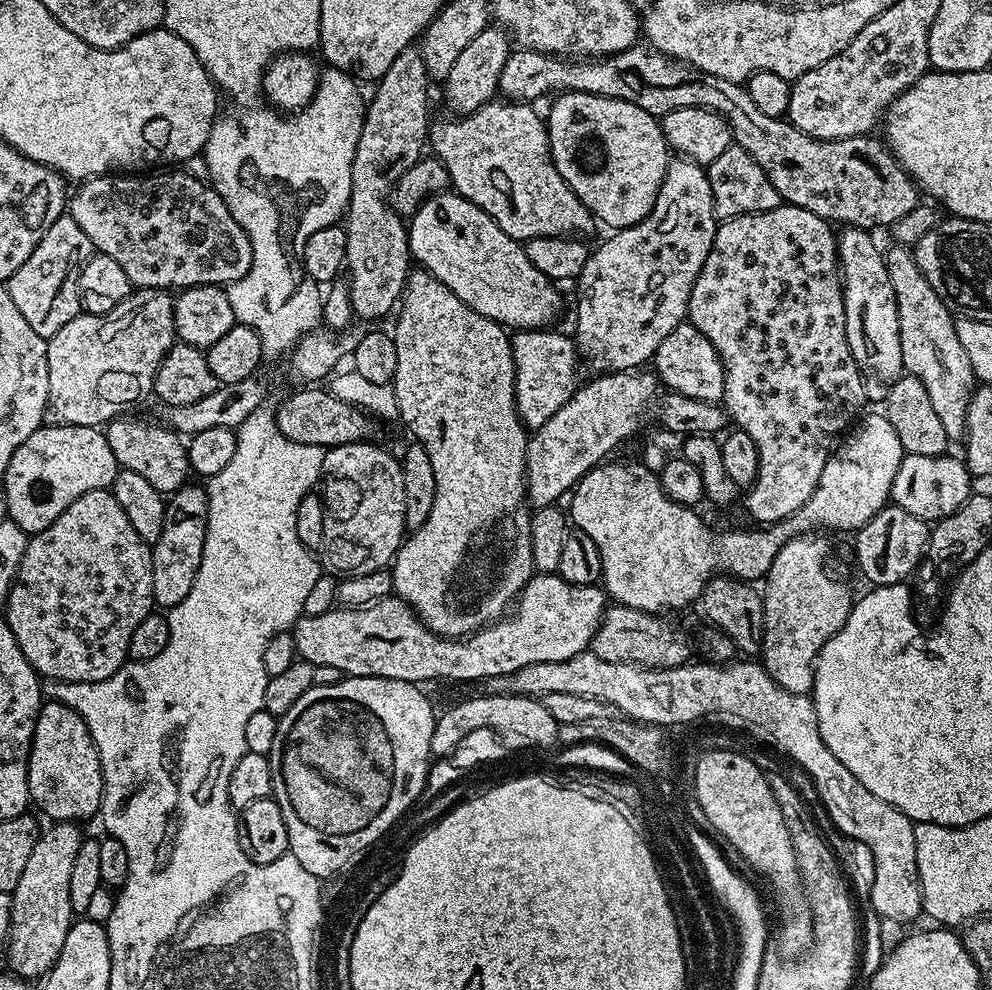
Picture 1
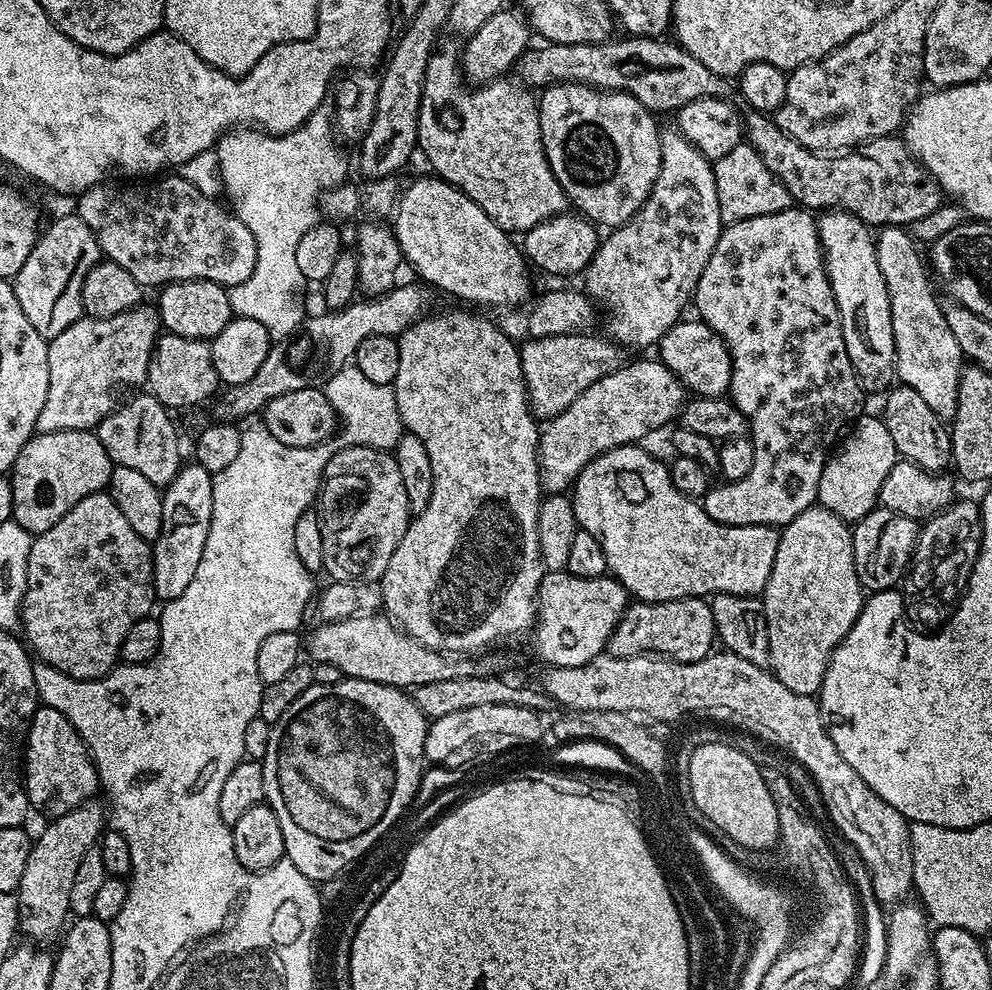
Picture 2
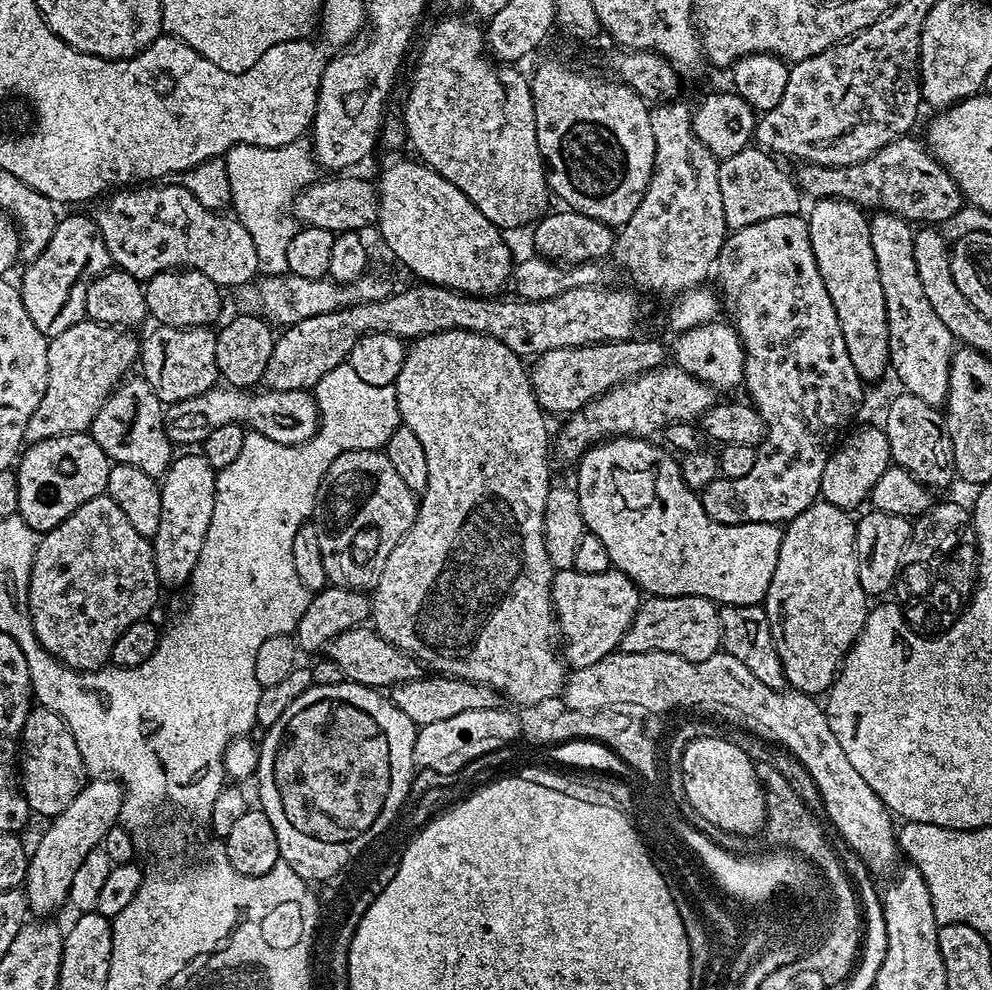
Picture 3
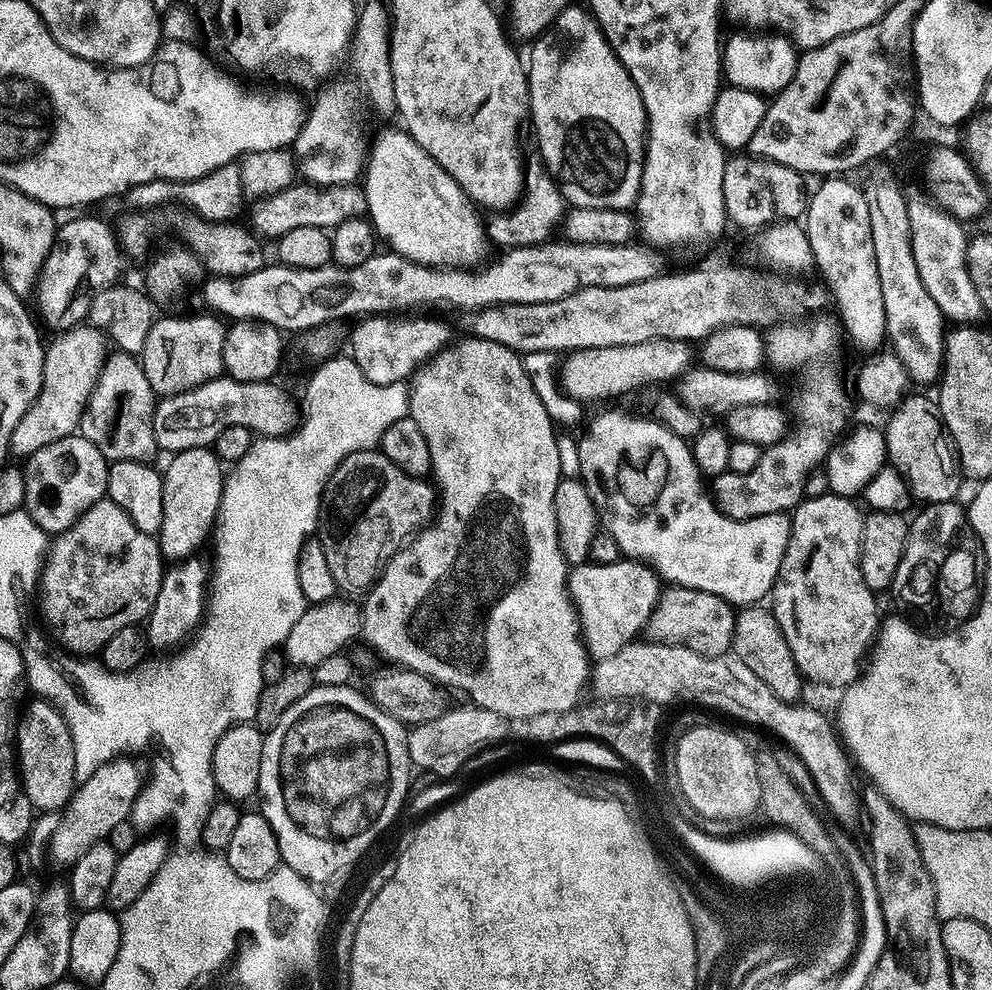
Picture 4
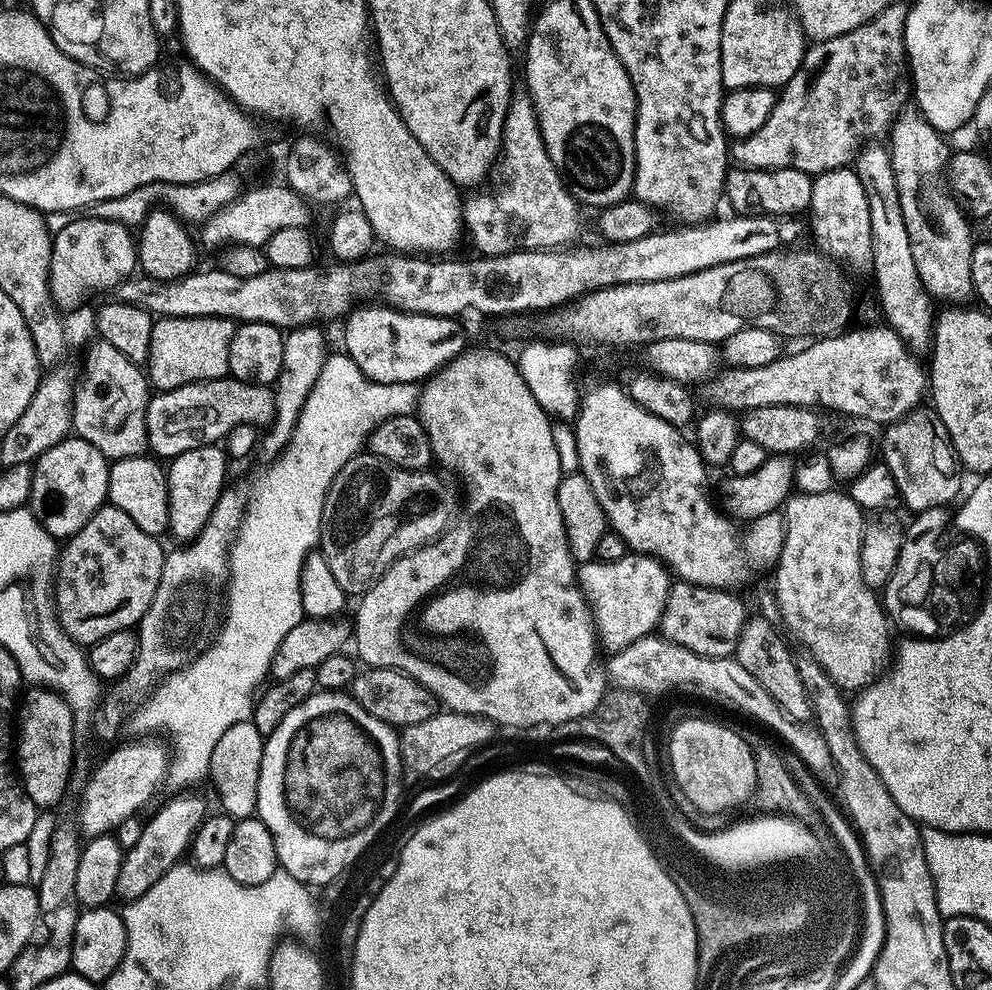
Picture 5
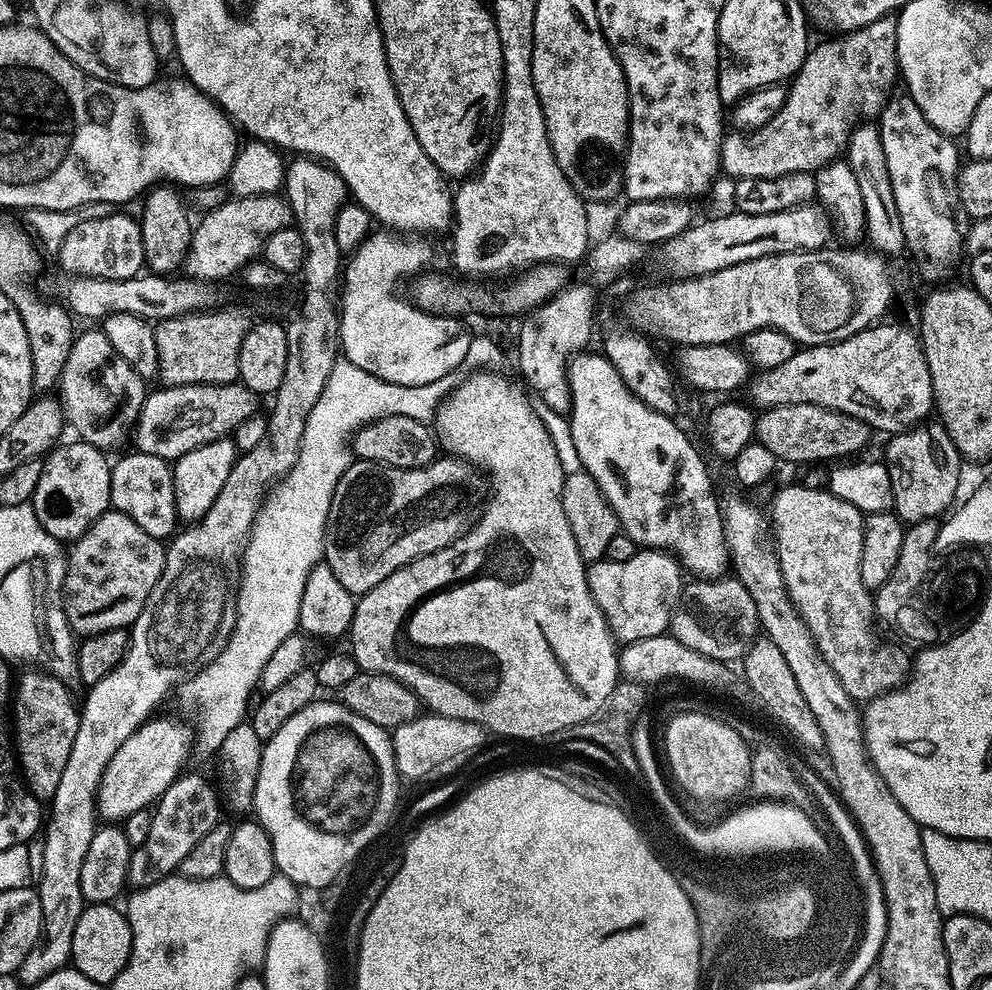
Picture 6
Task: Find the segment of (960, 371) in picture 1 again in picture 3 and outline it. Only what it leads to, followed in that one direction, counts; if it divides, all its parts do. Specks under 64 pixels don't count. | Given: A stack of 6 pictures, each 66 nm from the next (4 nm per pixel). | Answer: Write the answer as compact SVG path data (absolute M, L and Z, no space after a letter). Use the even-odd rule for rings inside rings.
M887 210L877 211L870 223L870 242L874 246L878 278L882 278L882 290L886 298L888 359L894 362L894 372L896 368L900 384L904 387L901 389L907 395L917 396L922 398L922 402L940 408L948 398L954 338L942 323L942 318L934 314L934 306L930 306L922 290L918 266L914 266L913 225Z

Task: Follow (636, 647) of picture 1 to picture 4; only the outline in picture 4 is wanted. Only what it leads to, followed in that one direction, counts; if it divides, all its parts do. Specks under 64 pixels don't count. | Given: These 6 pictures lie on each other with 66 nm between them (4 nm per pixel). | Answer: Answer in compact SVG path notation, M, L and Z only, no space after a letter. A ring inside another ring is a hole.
M668 586L661 591L660 600L650 614L642 636L645 641L654 644L673 644L682 646L686 650L694 650L694 654L699 656L723 656L732 647L735 621L736 612L733 605L729 601L718 598L718 594L706 594L706 590Z

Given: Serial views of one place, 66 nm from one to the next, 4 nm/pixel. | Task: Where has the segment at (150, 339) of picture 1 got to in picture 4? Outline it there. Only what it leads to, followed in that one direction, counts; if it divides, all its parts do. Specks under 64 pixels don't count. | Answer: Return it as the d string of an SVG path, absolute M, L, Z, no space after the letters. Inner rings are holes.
M77 326L59 333L53 344L49 343L44 350L44 381L36 400L22 414L22 422L14 426L8 447L11 455L27 458L42 450L50 442L73 435L80 427L84 408L88 404L96 380L104 369L110 344L103 331L93 326Z

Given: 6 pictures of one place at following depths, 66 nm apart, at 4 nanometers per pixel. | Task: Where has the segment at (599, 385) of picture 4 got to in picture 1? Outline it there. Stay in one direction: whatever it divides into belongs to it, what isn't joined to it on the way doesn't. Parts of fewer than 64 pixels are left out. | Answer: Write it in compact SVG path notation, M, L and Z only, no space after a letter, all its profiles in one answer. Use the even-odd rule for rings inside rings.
M520 330L511 337L512 353L514 354L514 370L516 371L516 412L525 428L535 430L550 421L558 410L565 406L579 387L578 362L580 363L579 349L571 335L563 336L552 330Z

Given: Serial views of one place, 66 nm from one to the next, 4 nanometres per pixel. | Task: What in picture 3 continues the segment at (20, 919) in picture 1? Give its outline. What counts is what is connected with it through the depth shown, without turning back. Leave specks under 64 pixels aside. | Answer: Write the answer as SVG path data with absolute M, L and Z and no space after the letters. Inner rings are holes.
M115 778L89 779L66 810L51 818L44 837L37 842L36 849L31 849L28 872L22 885L22 891L28 897L29 909L37 917L51 917L51 912L56 912L63 904L69 903L78 866L86 862L86 854L90 854L90 850L103 845L108 831L117 827L124 793L123 784Z

